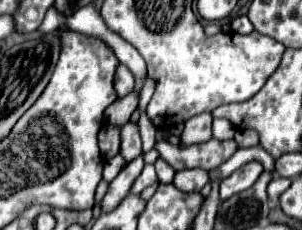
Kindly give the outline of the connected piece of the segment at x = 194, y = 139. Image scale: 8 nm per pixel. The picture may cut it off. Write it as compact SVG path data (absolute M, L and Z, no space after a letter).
M202 112L198 116L192 116L186 124L184 130L180 134L182 138L182 146L190 146L190 144L200 144L200 142L208 142L212 138L212 112Z

